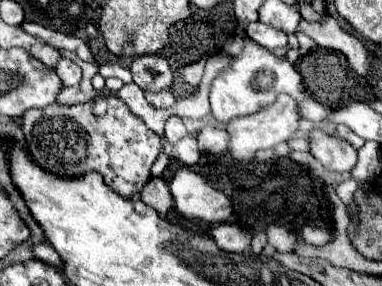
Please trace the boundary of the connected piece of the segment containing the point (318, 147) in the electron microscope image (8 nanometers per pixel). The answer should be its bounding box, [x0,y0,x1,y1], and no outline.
[309,130,357,172]

